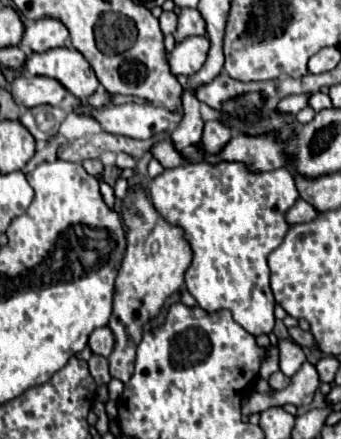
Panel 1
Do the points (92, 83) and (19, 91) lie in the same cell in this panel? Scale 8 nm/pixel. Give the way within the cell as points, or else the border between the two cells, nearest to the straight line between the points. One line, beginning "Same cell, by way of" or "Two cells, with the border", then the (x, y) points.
Two cells, with the border (25, 72), (28, 73), (30, 76), (50, 77), (51, 79), (57, 80), (58, 84), (61, 84), (62, 88), (65, 88), (66, 92), (68, 93)

